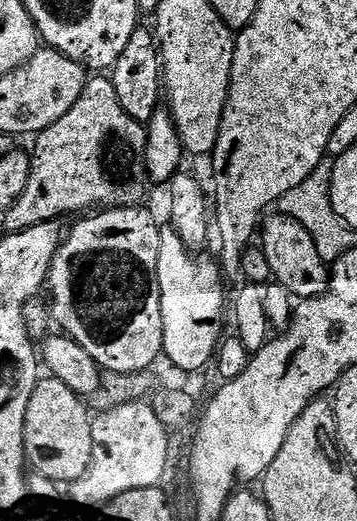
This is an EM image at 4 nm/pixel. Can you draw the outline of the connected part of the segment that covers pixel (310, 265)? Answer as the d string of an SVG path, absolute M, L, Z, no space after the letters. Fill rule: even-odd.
M267 215L260 224L260 247L264 250L264 258L268 258L271 277L299 301L324 294L330 285L331 269L327 261L322 260L321 250L316 246L313 235L291 216L273 215Z

